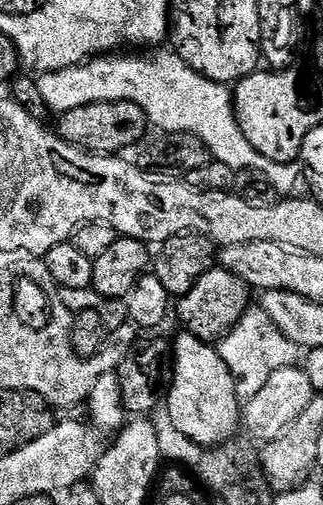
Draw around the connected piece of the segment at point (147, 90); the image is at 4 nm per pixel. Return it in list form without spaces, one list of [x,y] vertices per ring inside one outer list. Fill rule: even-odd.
[[[169,48],[157,51],[142,51],[139,57],[122,55],[93,56],[81,65],[61,69],[55,73],[43,73],[37,78],[40,95],[51,114],[61,115],[76,111],[88,103],[105,101],[131,101],[146,112],[147,122],[163,134],[191,133],[209,147],[215,161],[232,167],[235,171],[263,173],[270,178],[275,194],[290,195],[297,187],[304,170],[298,163],[272,163],[264,159],[240,131],[240,123],[234,114],[234,98],[227,86],[200,75],[180,55]],[[167,49],[167,50],[166,50]],[[159,52],[159,53],[158,53]]]

